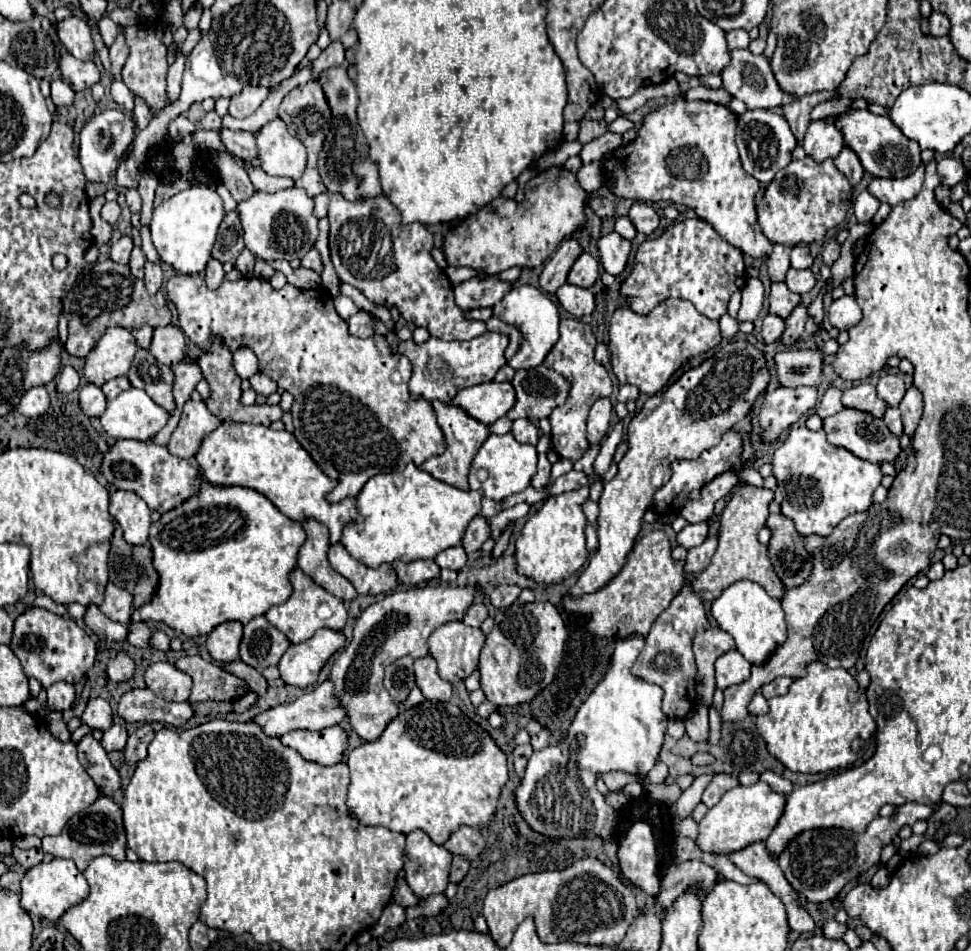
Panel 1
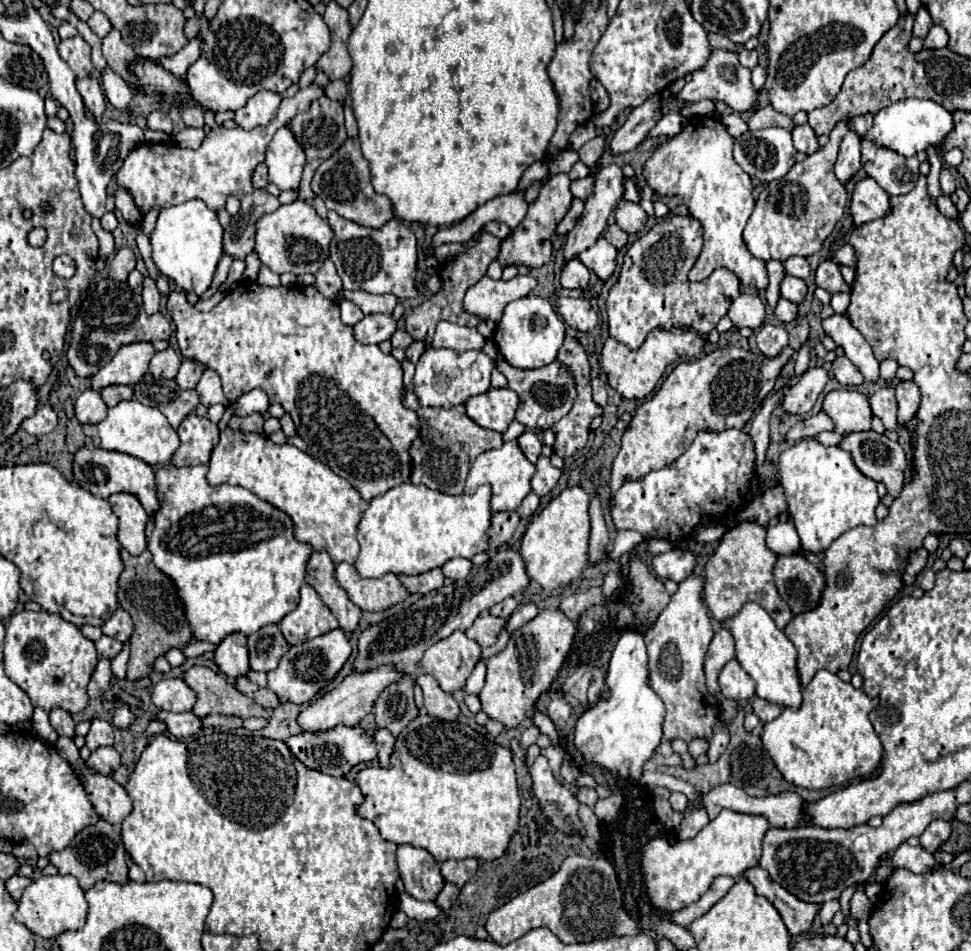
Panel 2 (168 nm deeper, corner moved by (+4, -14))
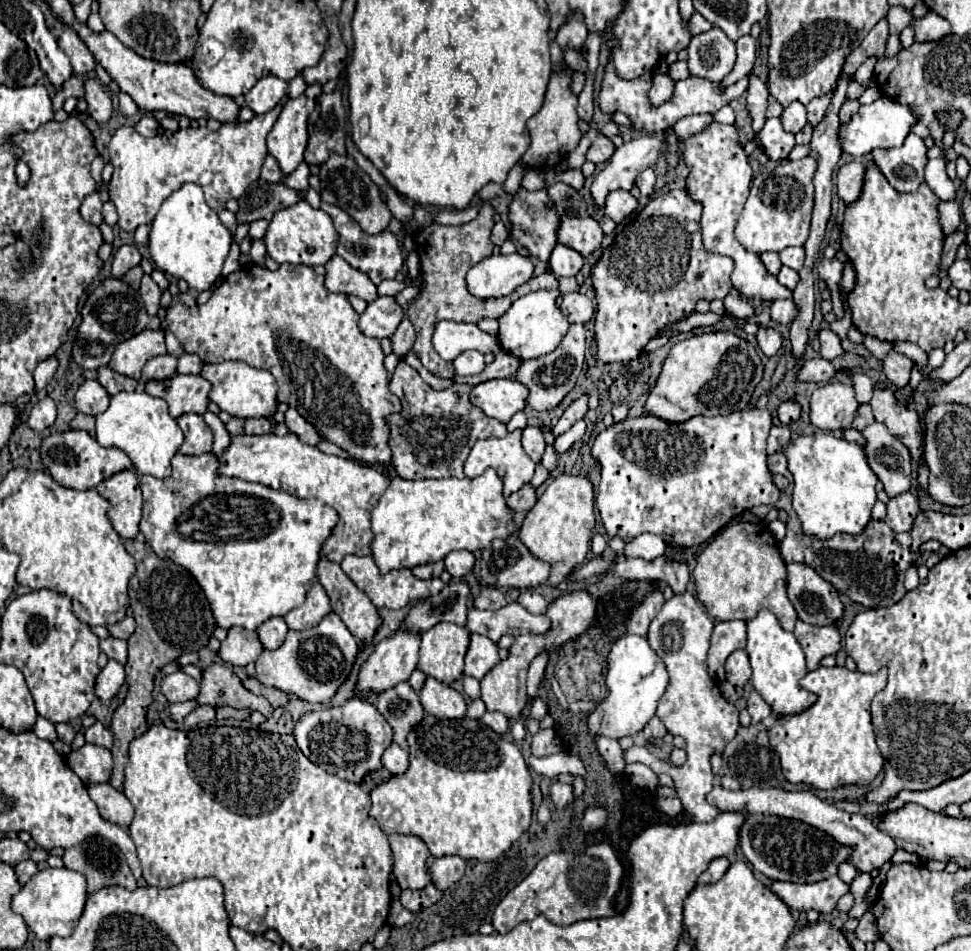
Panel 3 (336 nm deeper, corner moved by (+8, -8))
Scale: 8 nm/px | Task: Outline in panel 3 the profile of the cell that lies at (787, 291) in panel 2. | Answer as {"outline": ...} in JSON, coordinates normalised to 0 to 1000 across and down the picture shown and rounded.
{"outline":[[[805,280],[805,284],[803,284],[803,288],[799,290],[801,292],[801,297],[805,299],[805,301],[809,301],[809,303],[814,303],[814,305],[818,305],[820,303],[820,299],[822,299],[822,286],[820,284],[816,284],[816,282],[812,282],[812,280]]]}

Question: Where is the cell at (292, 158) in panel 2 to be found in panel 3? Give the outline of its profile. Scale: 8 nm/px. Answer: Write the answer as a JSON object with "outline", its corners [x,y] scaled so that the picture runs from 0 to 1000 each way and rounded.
{"outline":[[[319,88],[311,101],[297,105],[288,124],[276,141],[276,162],[286,168],[286,175],[288,179],[292,179],[292,185],[301,183],[305,175],[313,168],[311,162],[317,147],[315,128],[325,101],[330,99],[330,93],[330,88]]]}

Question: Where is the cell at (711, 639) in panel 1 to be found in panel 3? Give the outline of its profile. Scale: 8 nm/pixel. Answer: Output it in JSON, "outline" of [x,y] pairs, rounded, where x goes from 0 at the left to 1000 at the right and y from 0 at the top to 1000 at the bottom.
{"outline":[[[754,652],[754,654],[737,654],[733,673],[731,673],[731,683],[729,683],[729,709],[737,713],[744,702],[748,692],[768,679],[768,654],[766,652]]]}

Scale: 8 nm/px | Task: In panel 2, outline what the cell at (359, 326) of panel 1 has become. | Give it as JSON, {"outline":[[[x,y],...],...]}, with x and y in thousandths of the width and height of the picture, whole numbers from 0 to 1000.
{"outline":[[[379,330],[365,343],[365,355],[373,362],[391,362],[402,358],[408,349],[408,336],[404,330]]]}

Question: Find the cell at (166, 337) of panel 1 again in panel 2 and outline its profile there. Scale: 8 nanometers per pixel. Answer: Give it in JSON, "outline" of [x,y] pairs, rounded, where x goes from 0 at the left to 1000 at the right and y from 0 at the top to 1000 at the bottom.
{"outline":[[[173,366],[169,370],[161,370],[154,381],[154,393],[159,397],[179,397],[185,387],[185,374]]]}

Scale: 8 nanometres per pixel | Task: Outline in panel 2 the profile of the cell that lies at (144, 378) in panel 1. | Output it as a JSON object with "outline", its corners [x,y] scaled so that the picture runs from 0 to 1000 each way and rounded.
{"outline":[[[150,393],[138,406],[138,419],[146,425],[163,429],[173,440],[177,450],[183,450],[185,444],[206,425],[202,410],[187,410],[181,400],[161,400],[157,393]]]}

